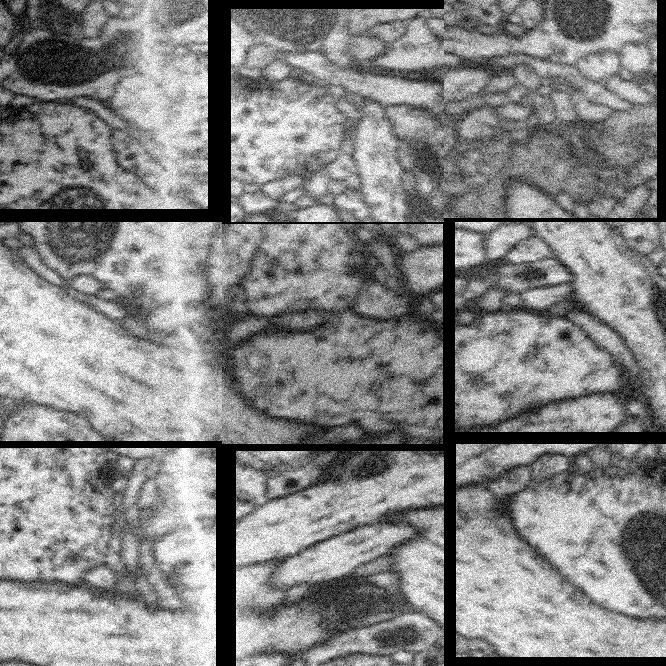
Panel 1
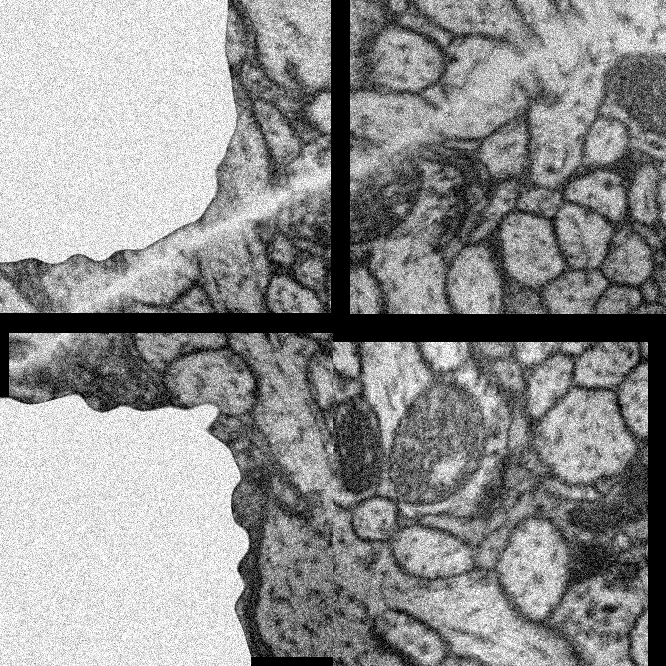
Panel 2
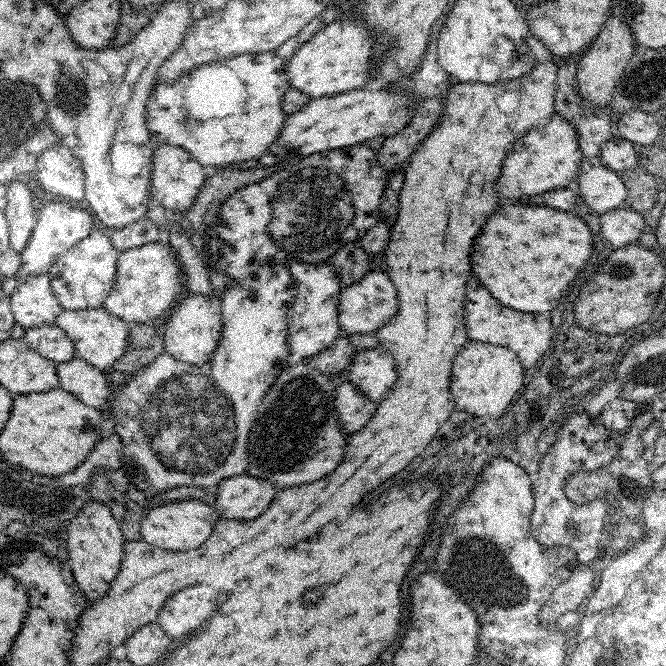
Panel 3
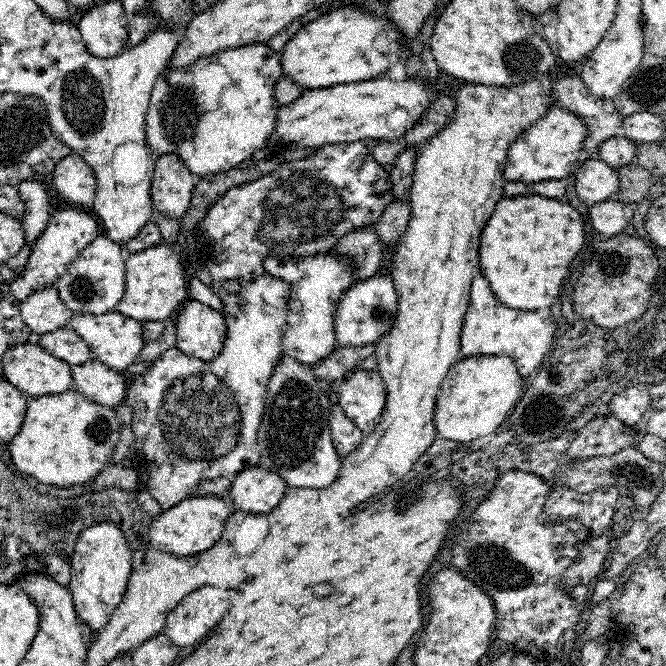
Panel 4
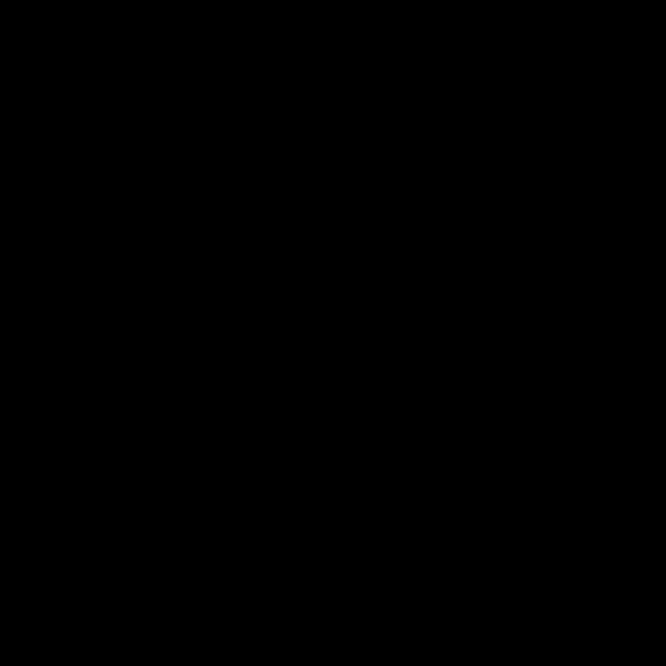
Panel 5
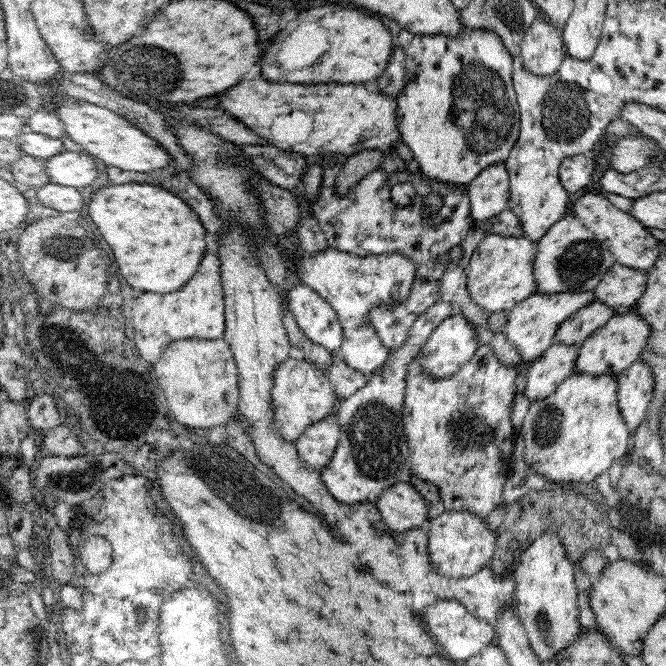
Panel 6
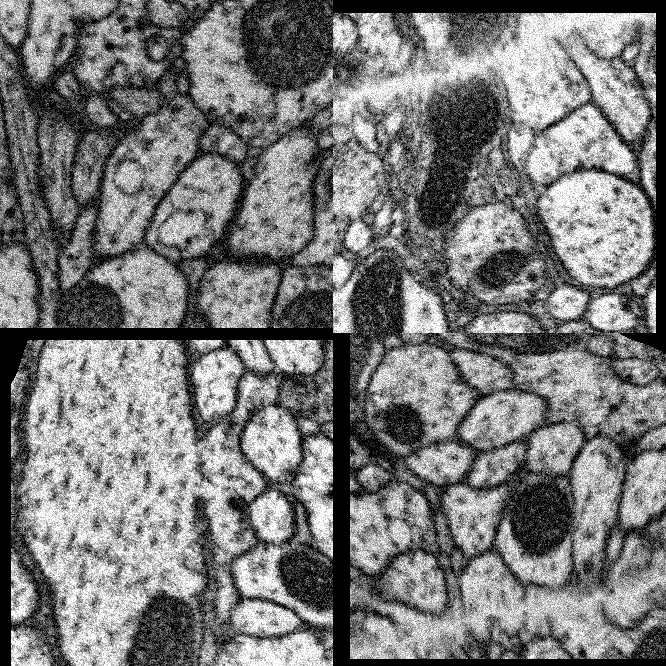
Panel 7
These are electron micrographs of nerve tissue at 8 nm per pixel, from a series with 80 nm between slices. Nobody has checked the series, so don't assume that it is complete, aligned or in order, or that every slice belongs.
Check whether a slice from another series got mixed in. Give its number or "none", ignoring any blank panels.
1

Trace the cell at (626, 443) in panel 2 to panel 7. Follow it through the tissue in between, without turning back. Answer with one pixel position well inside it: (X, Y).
(412, 399)

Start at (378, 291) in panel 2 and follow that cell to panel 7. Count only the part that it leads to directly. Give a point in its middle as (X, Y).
(56, 13)

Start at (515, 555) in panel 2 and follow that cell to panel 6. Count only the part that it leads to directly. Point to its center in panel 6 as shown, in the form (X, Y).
(545, 594)

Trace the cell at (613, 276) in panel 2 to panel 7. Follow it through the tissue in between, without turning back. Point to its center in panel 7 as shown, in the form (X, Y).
(557, 447)

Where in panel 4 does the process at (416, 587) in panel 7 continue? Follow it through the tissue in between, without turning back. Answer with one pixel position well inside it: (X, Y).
(201, 331)

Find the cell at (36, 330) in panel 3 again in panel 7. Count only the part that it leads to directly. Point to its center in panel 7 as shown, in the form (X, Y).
(492, 467)

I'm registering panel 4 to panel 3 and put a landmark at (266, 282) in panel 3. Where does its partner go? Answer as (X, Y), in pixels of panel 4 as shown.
(257, 284)

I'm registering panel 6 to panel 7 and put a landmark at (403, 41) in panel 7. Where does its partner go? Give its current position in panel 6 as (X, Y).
(134, 494)

